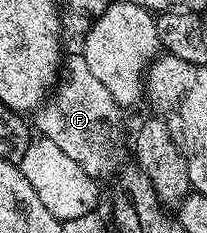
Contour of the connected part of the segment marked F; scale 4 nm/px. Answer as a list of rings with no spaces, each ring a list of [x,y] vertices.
[[[82,54],[66,57],[65,63],[61,68],[61,75],[53,89],[53,94],[48,95],[47,99],[35,109],[33,113],[33,128],[36,133],[44,140],[52,140],[59,149],[85,174],[89,174],[96,182],[110,181],[118,173],[123,160],[123,116],[119,104],[113,102],[113,97],[105,90],[104,85],[92,75],[89,66],[85,66],[85,58]]]

